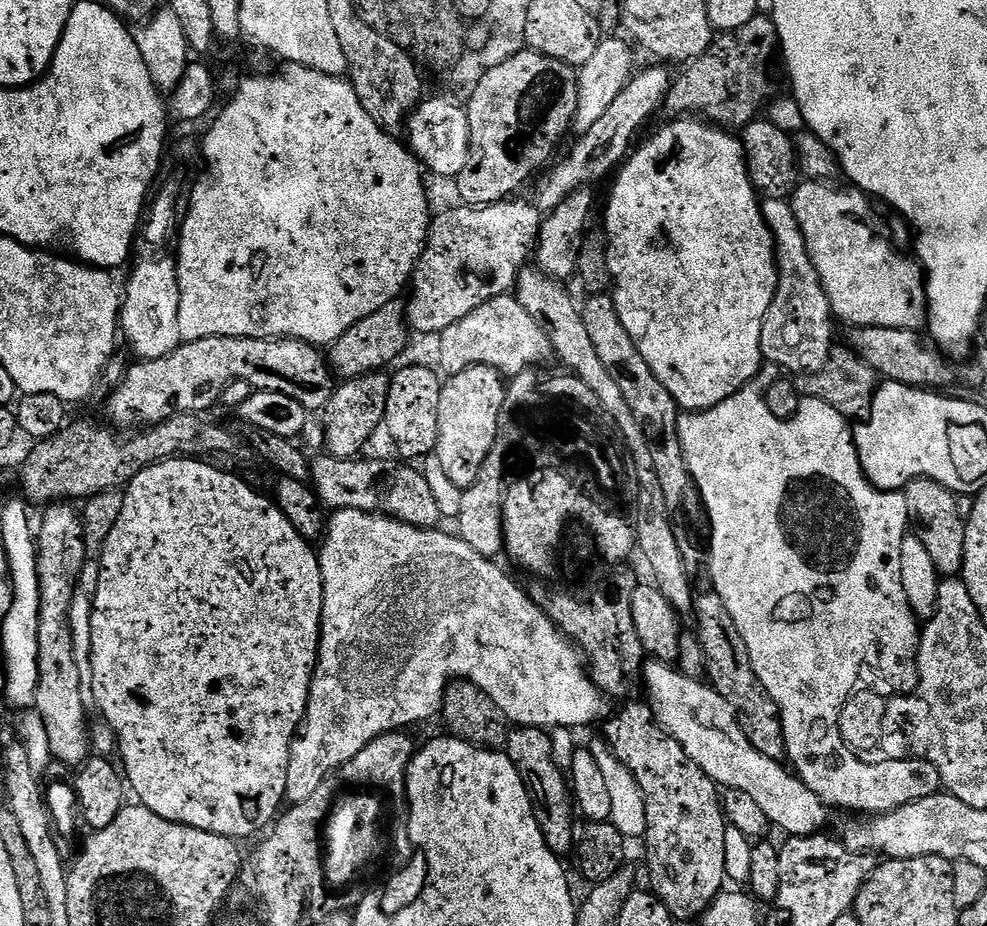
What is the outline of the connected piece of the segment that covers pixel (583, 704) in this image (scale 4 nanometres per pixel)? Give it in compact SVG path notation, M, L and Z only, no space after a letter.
M341 508L333 511L326 520L326 531L318 548L320 569L324 579L324 601L322 602L322 622L320 623L320 649L316 659L316 669L312 675L312 685L308 695L308 709L304 722L300 725L299 733L292 741L290 750L290 766L286 770L286 790L284 791L289 805L301 804L322 786L322 782L331 772L336 771L358 750L362 750L374 738L383 732L394 732L407 729L407 724L420 724L432 715L439 713L444 706L444 692L453 680L469 680L491 698L504 711L506 718L513 725L536 727L545 730L553 728L571 728L581 730L596 719L607 721L609 701L605 693L596 687L591 680L589 669L581 649L569 640L556 623L548 617L547 611L540 608L499 568L495 559L488 559L476 550L471 549L459 535L440 532L436 528L415 528L406 522L396 520L393 516L385 516L378 512L363 512Z

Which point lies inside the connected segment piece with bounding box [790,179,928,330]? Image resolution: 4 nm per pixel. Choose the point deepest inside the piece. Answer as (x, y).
(880, 288)

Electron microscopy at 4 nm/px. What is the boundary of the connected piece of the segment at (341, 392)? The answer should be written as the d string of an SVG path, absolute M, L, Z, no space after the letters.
M383 371L371 372L353 380L343 381L333 391L330 402L322 410L324 416L324 444L327 455L350 460L361 455L378 424L384 422L387 394L390 392L389 377Z

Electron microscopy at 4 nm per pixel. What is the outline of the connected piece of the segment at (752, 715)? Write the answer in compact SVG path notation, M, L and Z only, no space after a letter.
M711 583L699 585L694 596L694 621L700 627L698 639L704 651L706 680L712 689L734 709L734 714L746 734L750 738L750 746L754 750L766 754L766 758L783 761L788 755L786 738L784 737L784 719L780 716L780 708L770 698L766 686L754 674L754 666L750 662L750 650L746 650L746 642L742 642L742 634L734 618L730 618L730 610L726 610L724 599L714 591Z

